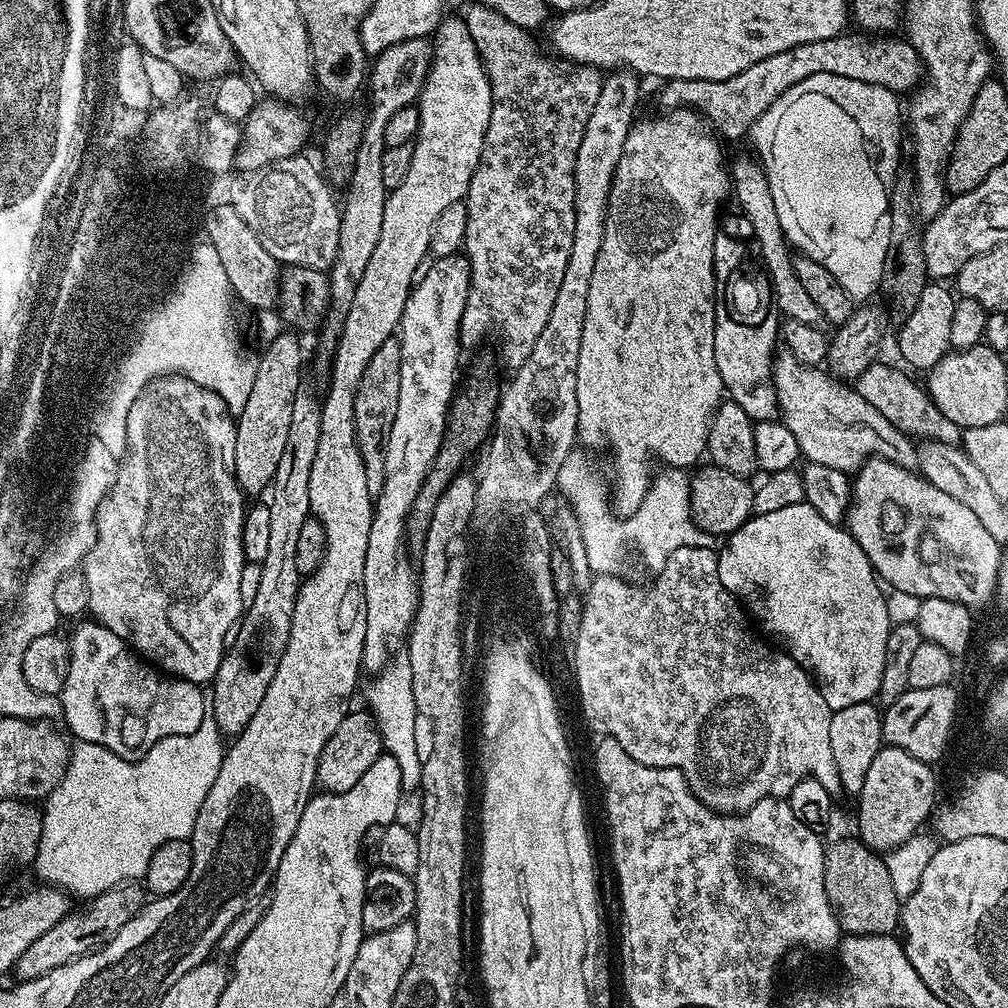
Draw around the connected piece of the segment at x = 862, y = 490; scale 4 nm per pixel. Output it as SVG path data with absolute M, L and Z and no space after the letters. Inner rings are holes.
M873 458L866 461L854 476L852 486L852 498L848 505L846 513L846 527L852 536L860 545L866 554L866 558L870 558L872 570L877 577L887 587L897 588L898 590L906 590L906 594L914 594L925 600L930 598L946 598L950 602L958 602L965 604L969 610L976 610L979 604L986 605L993 599L993 592L996 589L996 579L999 578L999 566L1002 553L1002 546L990 536L989 531L979 522L977 515L968 507L962 506L962 502L950 498L950 494L942 494L942 490L938 490L938 486L934 486L929 480L925 480L923 476L917 474L913 469L903 468L889 460Z

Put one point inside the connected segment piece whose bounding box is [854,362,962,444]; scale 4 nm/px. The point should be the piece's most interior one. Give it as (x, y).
(910, 409)

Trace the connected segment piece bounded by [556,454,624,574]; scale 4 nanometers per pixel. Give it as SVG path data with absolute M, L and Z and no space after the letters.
M579 454L566 458L562 470L556 479L559 491L564 491L563 499L571 506L577 516L578 526L581 527L582 542L585 543L586 558L593 573L610 574L623 558L624 544L620 539L624 532L616 525L617 517L614 515L613 505L610 503L610 488L600 481L600 476L592 472L588 460Z

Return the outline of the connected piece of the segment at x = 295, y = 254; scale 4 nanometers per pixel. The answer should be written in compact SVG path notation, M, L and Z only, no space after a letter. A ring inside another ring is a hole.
M291 156L237 175L230 203L277 264L297 264L327 273L338 254L340 208L321 169L316 169L306 157Z

